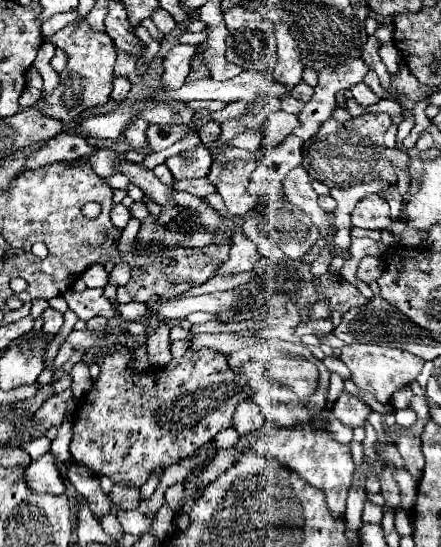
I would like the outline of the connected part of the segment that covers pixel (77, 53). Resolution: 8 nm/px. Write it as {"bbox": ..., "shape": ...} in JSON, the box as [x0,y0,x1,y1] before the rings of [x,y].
{"bbox":[38,20,116,122],"shape":[[[84,20],[80,22],[80,26],[66,26],[62,30],[58,30],[50,42],[64,50],[68,56],[68,62],[64,66],[64,70],[60,72],[60,82],[58,86],[50,92],[42,96],[42,106],[38,108],[44,116],[50,116],[54,120],[64,120],[64,122],[72,122],[78,116],[82,116],[82,112],[90,110],[90,108],[100,108],[110,100],[110,92],[112,92],[112,76],[114,76],[114,62],[116,62],[116,48],[110,40],[110,36],[106,36],[106,32],[92,32],[90,28],[86,28]]]}

